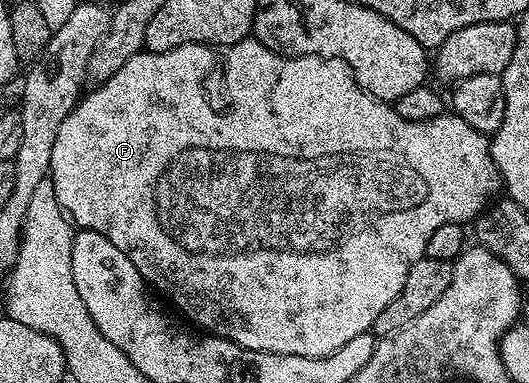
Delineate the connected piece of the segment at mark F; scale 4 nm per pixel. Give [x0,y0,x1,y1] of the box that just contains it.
[49,37,501,357]

